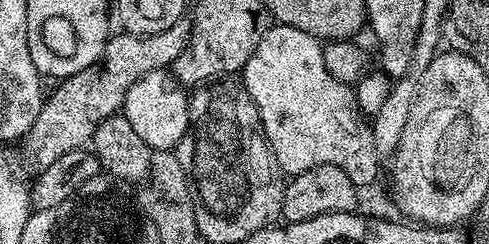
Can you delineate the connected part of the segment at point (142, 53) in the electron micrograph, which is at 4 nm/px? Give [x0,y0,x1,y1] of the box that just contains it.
[20,22,190,173]

